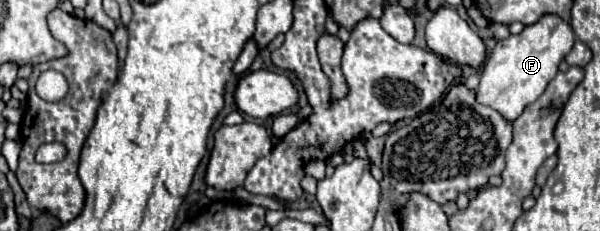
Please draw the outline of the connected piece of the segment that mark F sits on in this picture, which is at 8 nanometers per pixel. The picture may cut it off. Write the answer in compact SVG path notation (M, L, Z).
M543 16L537 24L525 26L517 36L499 40L485 60L485 70L477 88L479 104L495 108L505 120L515 120L529 102L535 102L543 88L555 78L559 62L573 48L575 34L571 26L557 16Z

